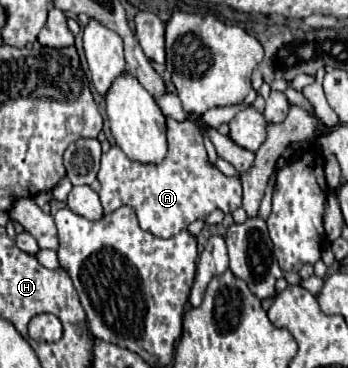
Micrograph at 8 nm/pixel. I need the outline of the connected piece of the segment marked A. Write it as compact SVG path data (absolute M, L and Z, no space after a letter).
M167 120L169 132L169 154L157 164L141 164L129 160L119 146L111 146L107 154L101 156L99 182L101 182L101 204L105 214L117 210L119 206L131 206L137 212L139 226L159 238L171 238L193 220L205 220L215 208L225 214L233 214L241 206L239 178L223 176L215 166L207 162L207 152L203 136L191 122Z

